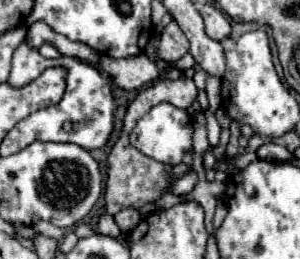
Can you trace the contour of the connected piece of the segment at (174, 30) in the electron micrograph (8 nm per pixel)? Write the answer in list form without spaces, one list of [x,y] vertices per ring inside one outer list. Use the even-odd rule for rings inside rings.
[[[171,21],[165,31],[161,33],[161,43],[159,43],[159,51],[157,55],[165,61],[165,63],[175,63],[179,61],[185,53],[189,51],[189,41],[185,37],[185,33],[181,31],[181,27]]]

